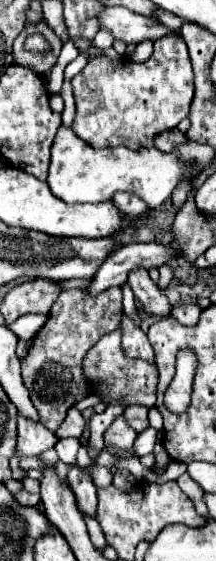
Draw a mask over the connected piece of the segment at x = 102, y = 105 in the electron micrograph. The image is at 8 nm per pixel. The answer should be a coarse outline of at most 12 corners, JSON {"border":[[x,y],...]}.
{"border":[[179,34],[149,60],[96,57],[71,80],[73,132],[153,146],[193,100]]}

